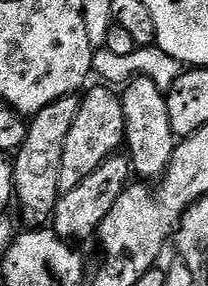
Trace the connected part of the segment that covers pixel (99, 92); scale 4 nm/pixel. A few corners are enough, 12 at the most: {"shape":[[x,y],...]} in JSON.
{"shape":[[110,87],[82,97],[61,158],[60,193],[125,144]]}

